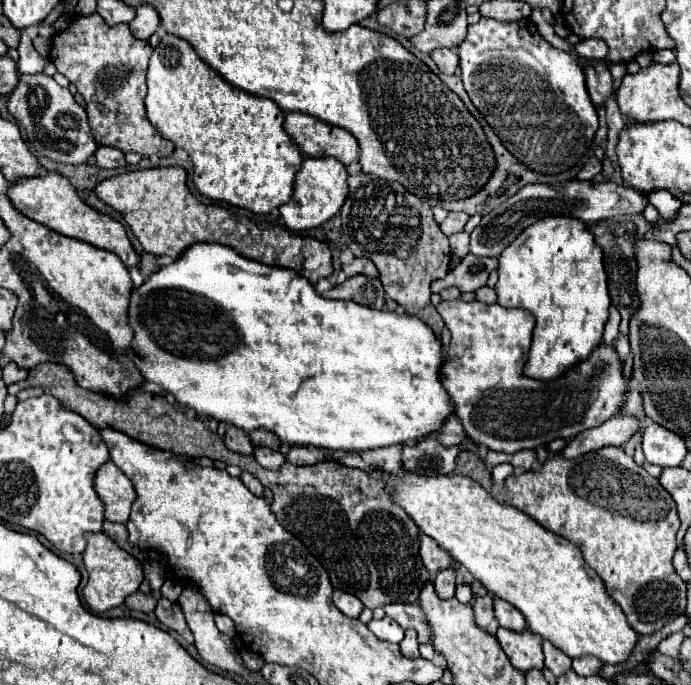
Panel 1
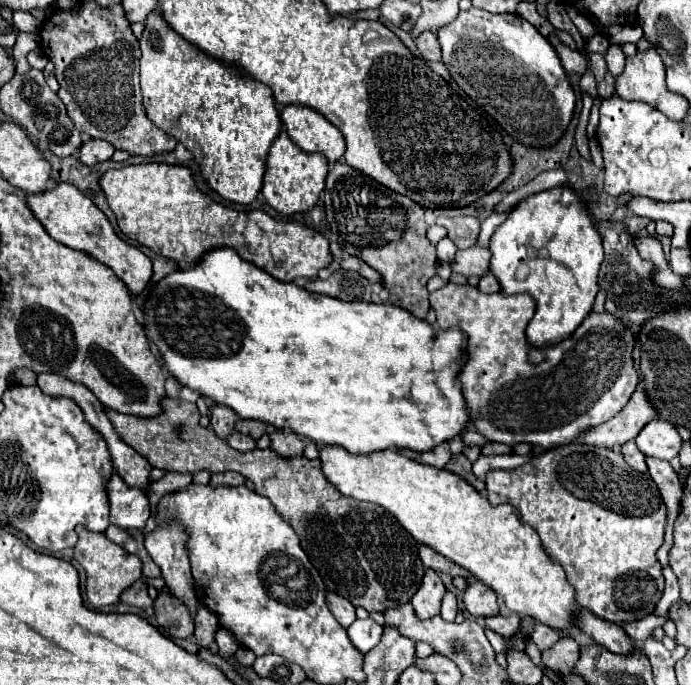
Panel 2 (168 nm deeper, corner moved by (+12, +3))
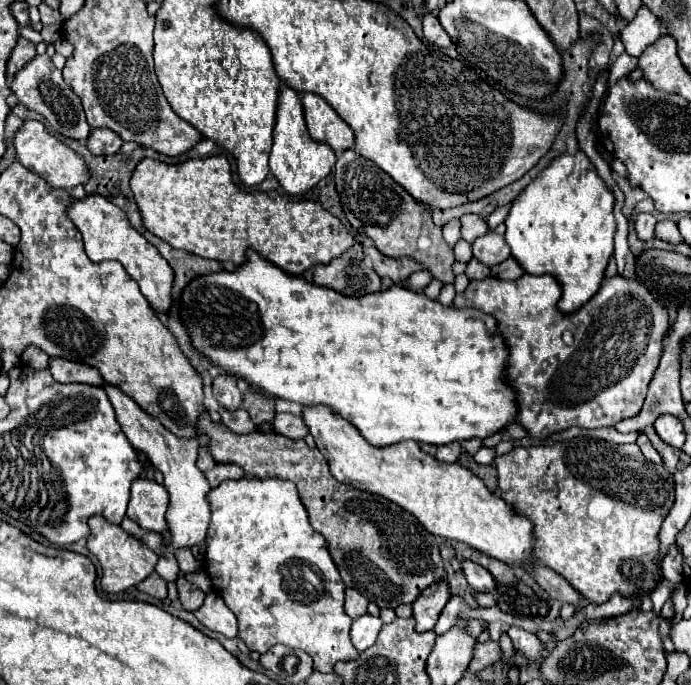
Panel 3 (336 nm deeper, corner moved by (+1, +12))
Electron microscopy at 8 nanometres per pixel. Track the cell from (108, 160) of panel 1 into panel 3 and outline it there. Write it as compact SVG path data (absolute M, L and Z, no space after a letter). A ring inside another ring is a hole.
M99 128L99 130L93 130L89 140L87 140L87 148L93 152L93 154L115 154L119 152L123 140L107 130L107 128Z

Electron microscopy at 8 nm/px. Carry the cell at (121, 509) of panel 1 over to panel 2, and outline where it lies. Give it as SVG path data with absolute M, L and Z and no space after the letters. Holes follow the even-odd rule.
M112 475L108 483L110 523L124 529L144 529L150 517L150 503L142 489L128 487L122 477Z

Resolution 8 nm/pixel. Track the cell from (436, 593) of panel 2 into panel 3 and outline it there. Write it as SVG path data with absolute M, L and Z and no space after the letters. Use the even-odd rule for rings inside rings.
M439 580L431 584L427 590L423 590L421 596L413 602L413 618L417 620L415 630L417 632L431 630L439 620L439 614L449 598L451 598L451 586L447 580Z

